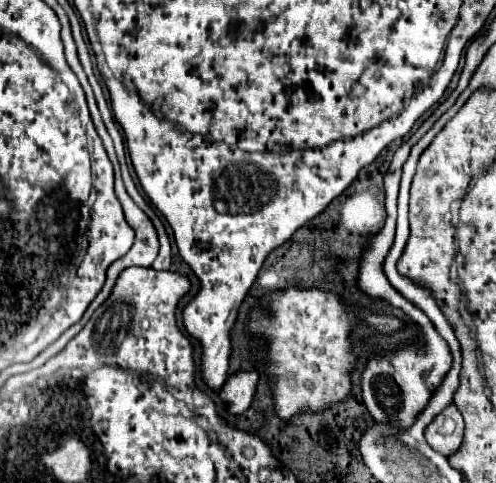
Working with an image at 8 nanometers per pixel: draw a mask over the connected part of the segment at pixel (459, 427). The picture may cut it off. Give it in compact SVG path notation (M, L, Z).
M457 406L445 408L425 430L425 438L435 452L443 456L455 454L463 440L463 418Z

